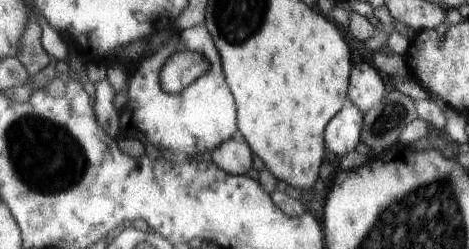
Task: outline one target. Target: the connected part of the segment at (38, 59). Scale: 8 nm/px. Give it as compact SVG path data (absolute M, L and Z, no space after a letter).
M29 21L27 33L21 39L21 52L17 58L27 67L32 79L51 65L53 59L43 45L43 27L37 21Z

